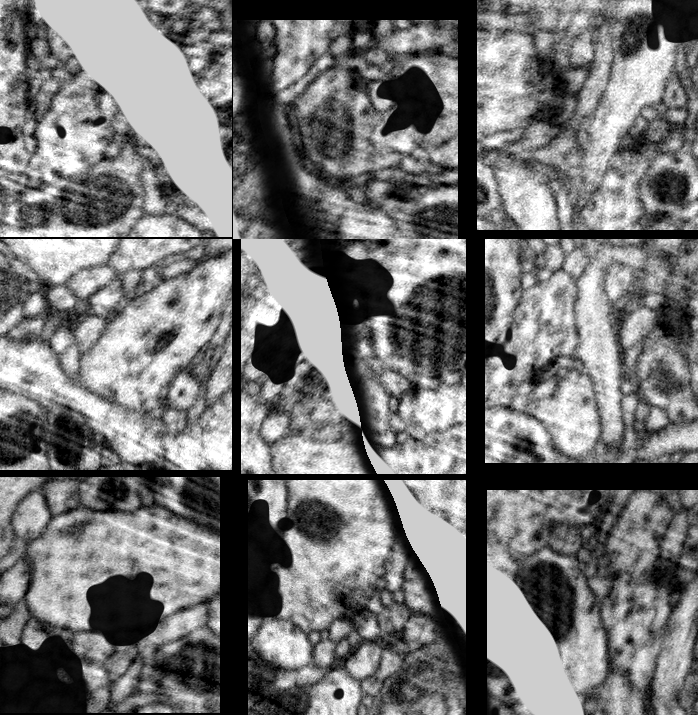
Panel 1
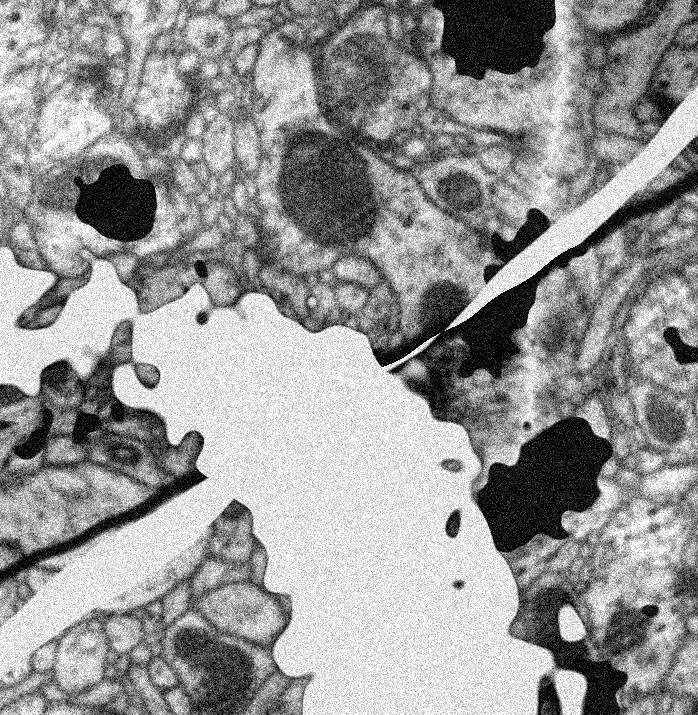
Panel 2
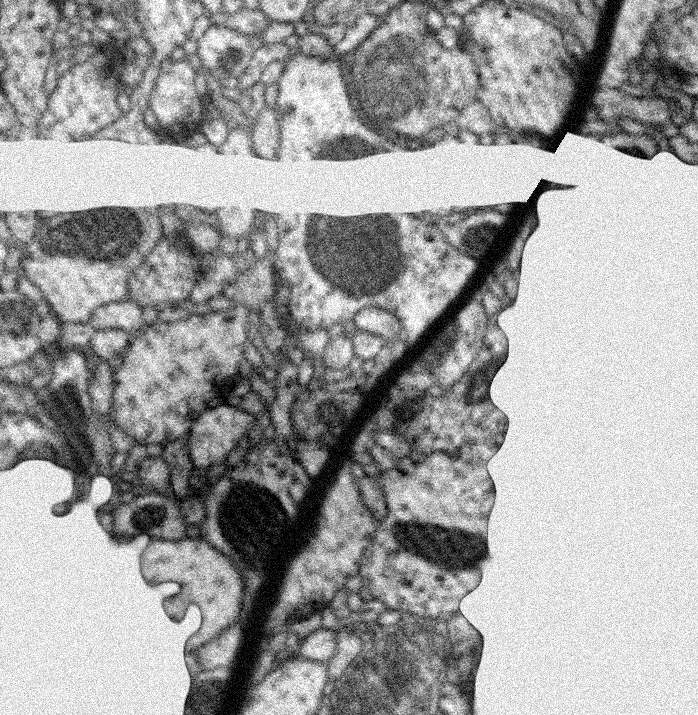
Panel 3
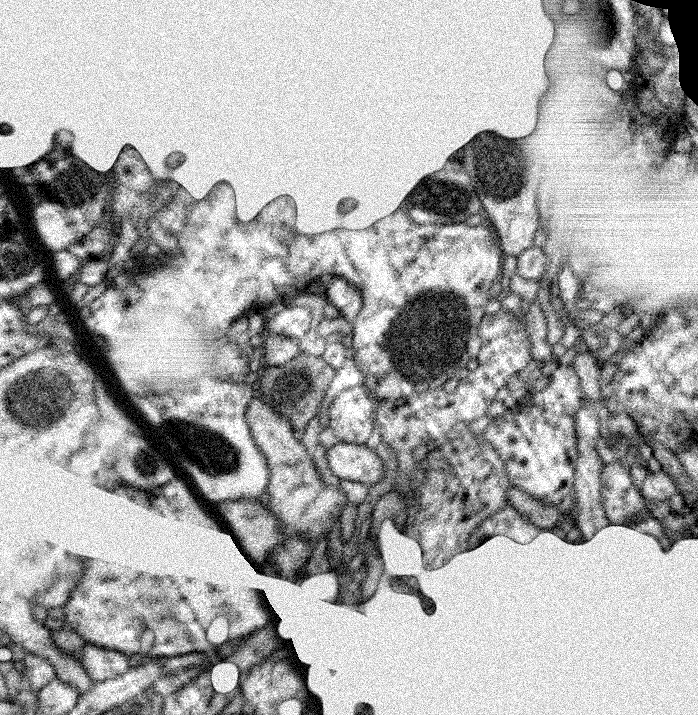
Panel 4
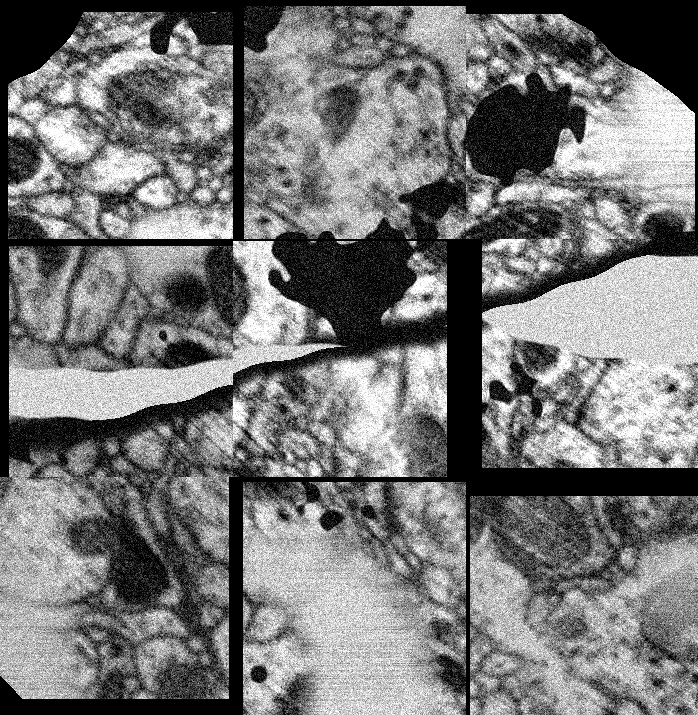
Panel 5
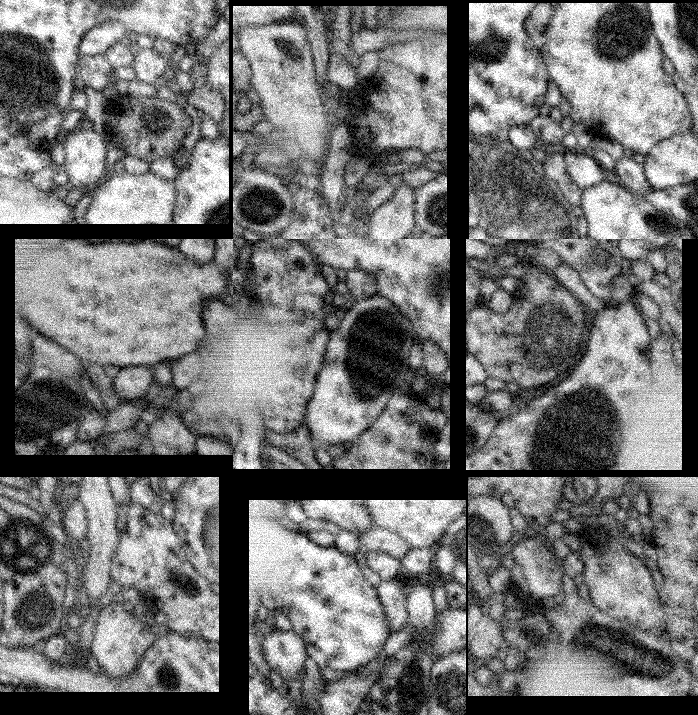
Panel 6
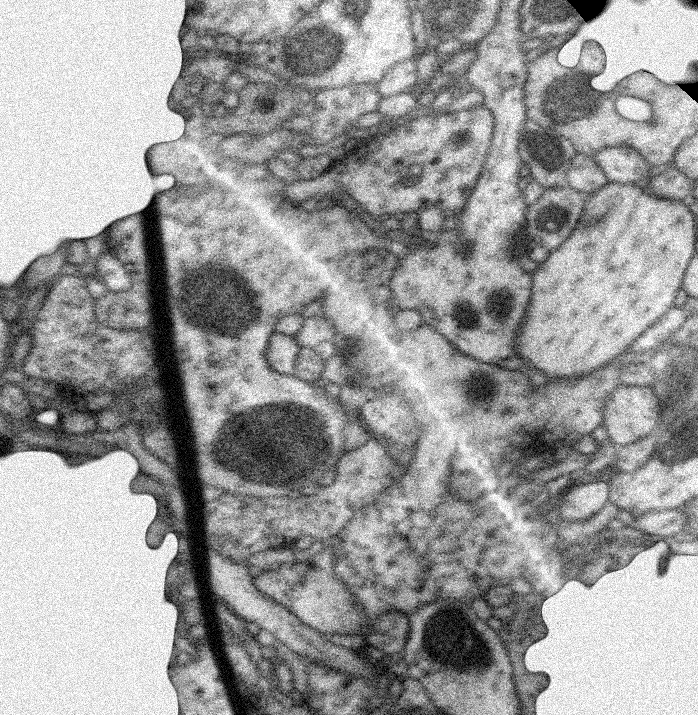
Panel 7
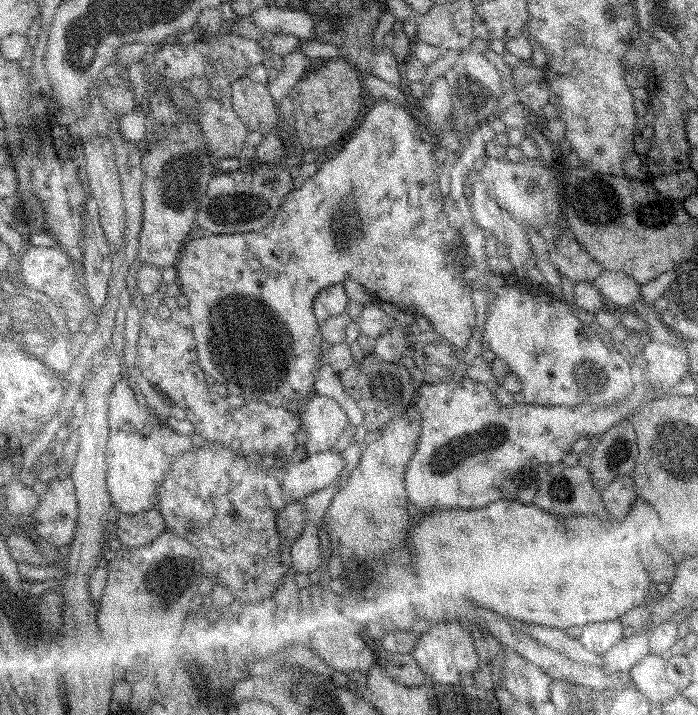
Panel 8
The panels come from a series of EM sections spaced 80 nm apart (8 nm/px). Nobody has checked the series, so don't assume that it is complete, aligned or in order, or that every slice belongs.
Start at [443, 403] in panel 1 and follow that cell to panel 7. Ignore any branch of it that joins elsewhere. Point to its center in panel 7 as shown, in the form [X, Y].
[237, 528]

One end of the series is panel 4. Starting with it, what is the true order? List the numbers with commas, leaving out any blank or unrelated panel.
4, 8, 7, 1, 6, 3, 2, 5

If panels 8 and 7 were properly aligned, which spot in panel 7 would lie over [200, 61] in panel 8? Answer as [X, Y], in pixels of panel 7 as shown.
[57, 337]

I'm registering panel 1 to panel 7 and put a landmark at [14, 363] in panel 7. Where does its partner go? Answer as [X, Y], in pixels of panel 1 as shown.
[534, 28]

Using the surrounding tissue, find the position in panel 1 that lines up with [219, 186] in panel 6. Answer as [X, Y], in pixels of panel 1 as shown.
[224, 449]

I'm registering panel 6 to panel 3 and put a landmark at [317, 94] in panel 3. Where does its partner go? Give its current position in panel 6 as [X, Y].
[613, 338]

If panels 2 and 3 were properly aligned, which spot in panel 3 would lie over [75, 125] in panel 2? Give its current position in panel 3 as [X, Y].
[87, 109]

